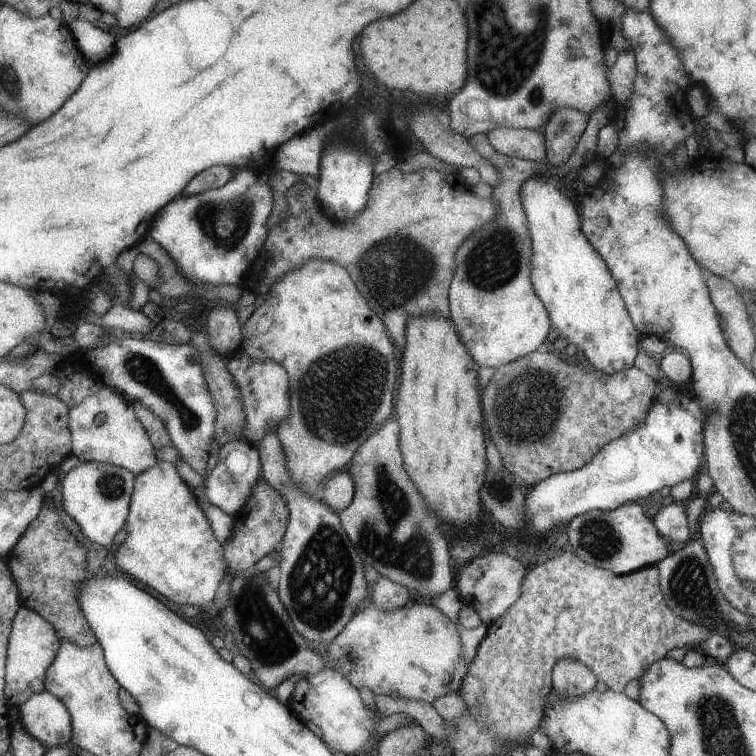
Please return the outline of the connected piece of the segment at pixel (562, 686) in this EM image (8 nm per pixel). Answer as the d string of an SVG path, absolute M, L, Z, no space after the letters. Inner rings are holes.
M561 658L553 664L551 682L558 698L581 698L593 690L597 678L581 662Z

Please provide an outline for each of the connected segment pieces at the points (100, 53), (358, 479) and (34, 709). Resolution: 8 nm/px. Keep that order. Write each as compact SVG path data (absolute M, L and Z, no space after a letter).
M79 16L68 22L67 26L85 62L91 66L113 54L113 42L115 40L109 32L103 32L103 30L91 26L90 22L83 22Z
M391 418L371 436L368 436L356 452L353 452L352 460L348 461L345 468L353 480L353 498L349 506L341 510L338 516L340 524L348 534L349 540L352 541L353 548L356 548L367 566L376 570L381 577L401 584L410 592L411 597L420 600L422 604L431 605L433 598L441 596L453 584L449 554L447 554L445 540L441 532L437 530L439 518L435 514L429 514L429 508L425 508L425 500L421 492L417 492L415 484L401 464L401 458L399 458L401 452L397 448L399 446L397 434L399 434L397 420Z
M45 690L34 693L18 706L18 710L26 732L41 743L45 750L70 743L72 717L64 703L53 693Z

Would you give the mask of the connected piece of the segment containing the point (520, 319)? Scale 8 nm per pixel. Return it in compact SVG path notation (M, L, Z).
M473 134L468 141L476 149L477 154L484 157L499 173L499 182L497 186L492 187L491 194L491 200L497 204L497 214L491 218L491 222L483 224L479 230L473 230L453 256L453 262L457 260L457 276L453 276L453 280L448 285L449 316L453 320L461 344L468 349L469 356L473 356L473 360L477 360L477 364L481 366L496 368L536 349L541 349L541 344L551 328L548 311L533 290L532 241L529 238L528 221L521 206L519 192L520 184L527 180L529 175L537 175L540 167L535 161L506 157L503 153L497 152L484 134Z

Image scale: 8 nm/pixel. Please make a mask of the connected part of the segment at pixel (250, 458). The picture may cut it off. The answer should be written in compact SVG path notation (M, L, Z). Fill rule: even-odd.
M239 438L216 446L213 451L217 454L217 464L203 480L205 500L211 506L217 506L221 512L233 515L244 506L246 499L252 494L253 484L260 478L259 448Z

